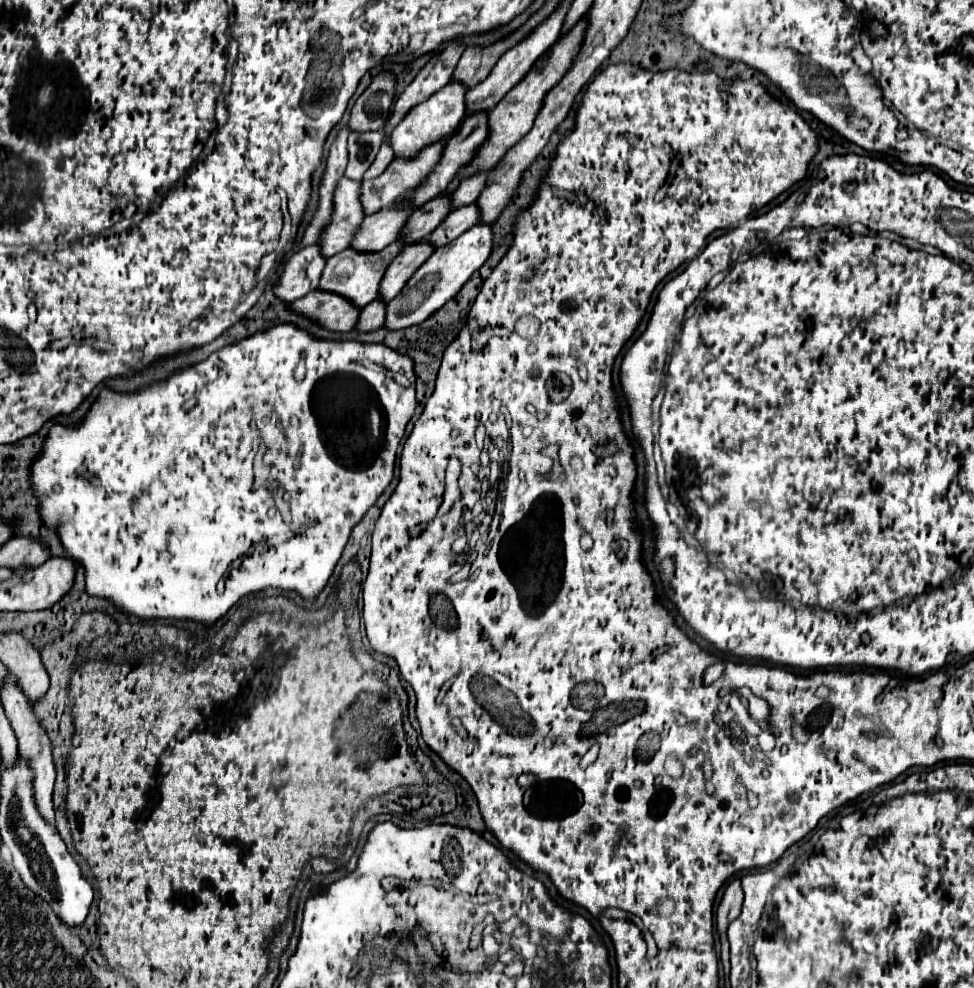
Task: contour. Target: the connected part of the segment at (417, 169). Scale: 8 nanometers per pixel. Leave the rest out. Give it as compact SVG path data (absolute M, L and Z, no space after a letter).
M451 134L441 138L439 142L433 142L425 148L421 148L411 158L393 158L393 162L387 166L387 170L379 178L363 180L363 186L361 186L361 198L363 200L361 202L365 202L365 214L373 214L373 210L381 210L381 206L389 206L389 202L393 202L393 198L399 198L401 194L405 194L405 190L413 190L413 186L419 186L429 176L429 172L441 162L445 142L449 138L451 138Z

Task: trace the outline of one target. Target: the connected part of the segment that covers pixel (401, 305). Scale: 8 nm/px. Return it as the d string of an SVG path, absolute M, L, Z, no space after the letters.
M475 224L467 232L463 232L457 240L437 248L433 252L433 258L413 274L409 284L405 284L405 290L397 298L393 298L387 306L387 328L405 328L415 326L427 320L433 312L437 312L445 302L449 302L461 286L477 272L491 256L493 252L493 226L491 224Z

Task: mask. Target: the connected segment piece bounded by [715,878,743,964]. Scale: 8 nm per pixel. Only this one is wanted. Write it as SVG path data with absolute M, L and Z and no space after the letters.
M735 878L723 898L721 898L721 904L717 908L717 932L719 932L719 938L721 938L721 960L723 964L727 964L727 956L729 956L729 942L727 942L727 926L739 916L741 912L741 902L743 902L743 890L741 890L741 880Z

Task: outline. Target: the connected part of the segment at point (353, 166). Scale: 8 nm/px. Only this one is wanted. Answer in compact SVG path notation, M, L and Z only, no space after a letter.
M351 130L349 132L349 164L347 164L345 176L353 180L361 180L365 170L371 166L373 158L377 156L381 142L383 142L381 132L359 134Z

